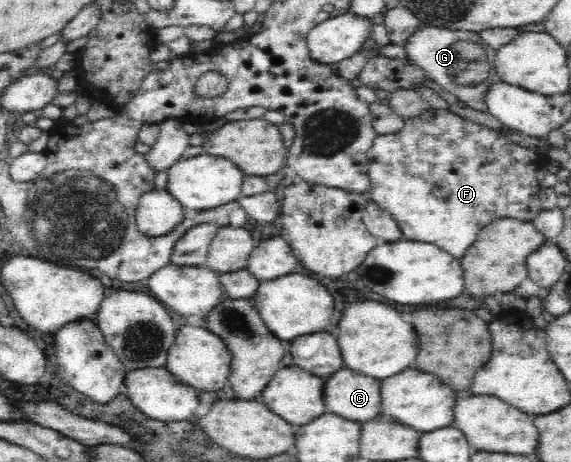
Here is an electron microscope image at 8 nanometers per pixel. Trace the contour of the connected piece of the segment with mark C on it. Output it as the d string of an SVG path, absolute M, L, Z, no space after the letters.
M340 369L324 383L326 413L346 417L350 421L370 421L380 413L380 381Z

